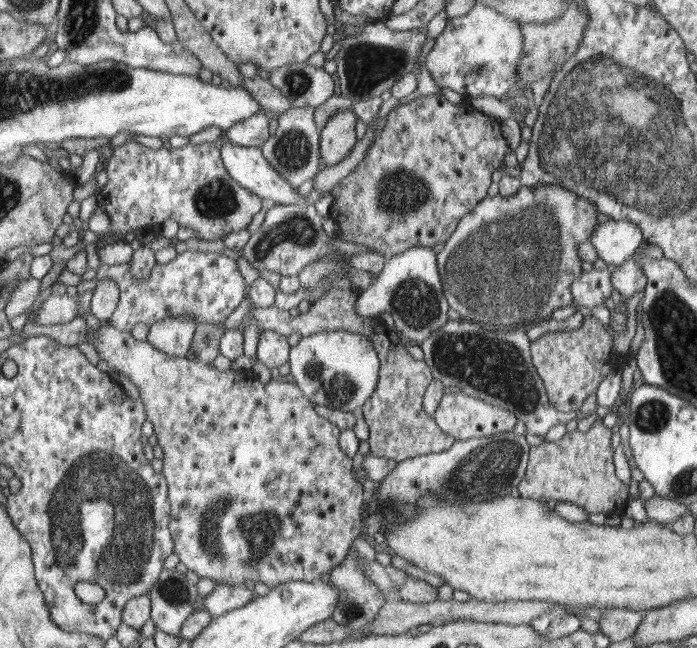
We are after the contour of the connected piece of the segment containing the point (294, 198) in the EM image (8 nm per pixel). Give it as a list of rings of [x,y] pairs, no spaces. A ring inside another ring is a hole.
[[[219,144],[222,160],[225,167],[231,174],[234,181],[240,184],[249,192],[256,193],[262,199],[273,201],[276,205],[299,205],[305,204],[305,198],[298,193],[297,188],[291,186],[279,174],[265,155],[261,152],[261,147],[232,146],[232,144]]]

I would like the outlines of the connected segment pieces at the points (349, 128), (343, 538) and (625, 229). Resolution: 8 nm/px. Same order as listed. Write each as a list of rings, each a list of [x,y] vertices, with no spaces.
[[[338,109],[320,131],[321,161],[325,166],[342,162],[357,146],[356,119],[350,109]]]
[[[108,322],[102,323],[99,329],[88,329],[86,341],[94,344],[102,360],[106,360],[108,365],[114,366],[118,372],[126,375],[139,389],[139,398],[146,405],[157,443],[164,450],[163,475],[166,476],[166,480],[170,480],[170,500],[173,503],[170,531],[173,532],[176,541],[174,553],[188,570],[197,572],[202,578],[211,578],[217,584],[244,585],[245,580],[252,580],[255,583],[263,582],[272,588],[288,581],[320,580],[345,560],[354,540],[361,535],[361,507],[364,503],[362,483],[354,478],[352,458],[343,454],[342,448],[338,446],[340,430],[332,426],[328,419],[324,420],[314,412],[314,402],[305,396],[294,380],[288,381],[280,377],[270,379],[264,384],[250,373],[232,369],[220,371],[213,363],[204,363],[194,357],[179,357],[175,360],[156,350],[149,341],[137,340],[132,336],[132,332],[113,328]]]
[[[609,221],[598,224],[591,235],[590,242],[597,251],[600,265],[621,265],[631,259],[641,244],[644,234],[640,226],[627,221]]]

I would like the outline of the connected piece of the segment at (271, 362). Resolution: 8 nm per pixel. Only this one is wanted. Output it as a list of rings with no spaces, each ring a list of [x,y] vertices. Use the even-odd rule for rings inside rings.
[[[264,329],[258,338],[257,359],[268,368],[282,366],[289,361],[290,345],[284,334],[272,329]]]

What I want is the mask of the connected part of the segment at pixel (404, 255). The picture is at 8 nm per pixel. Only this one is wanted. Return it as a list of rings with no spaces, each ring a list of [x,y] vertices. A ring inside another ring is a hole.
[[[413,247],[385,261],[384,268],[374,283],[358,294],[354,313],[358,317],[373,318],[380,313],[392,316],[394,327],[404,332],[404,338],[421,344],[429,332],[445,327],[448,320],[448,302],[442,292],[442,282],[436,268],[436,254],[430,247]]]

